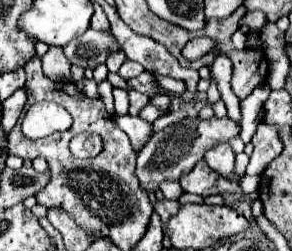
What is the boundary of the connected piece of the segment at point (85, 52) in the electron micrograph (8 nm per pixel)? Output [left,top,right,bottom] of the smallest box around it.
[68,30,118,68]

